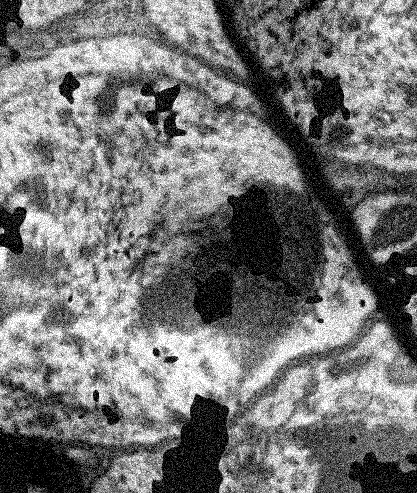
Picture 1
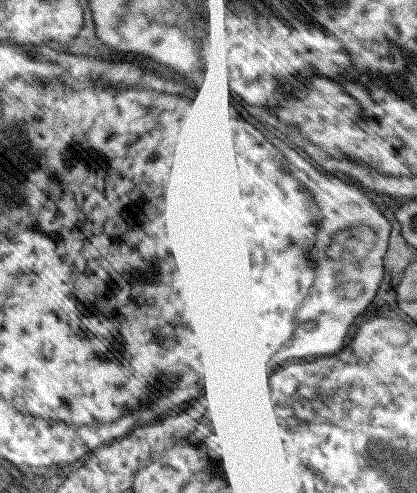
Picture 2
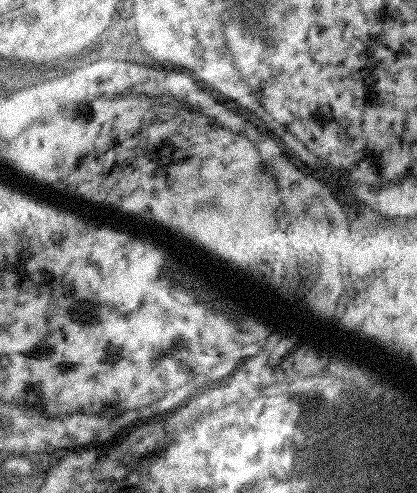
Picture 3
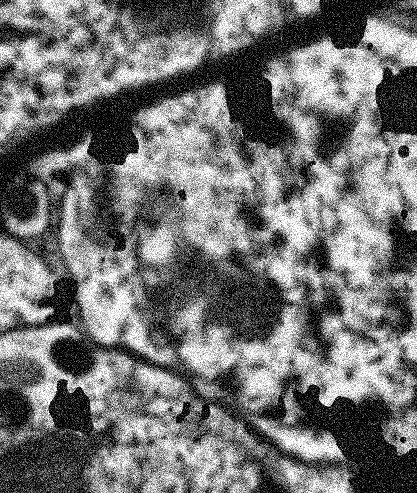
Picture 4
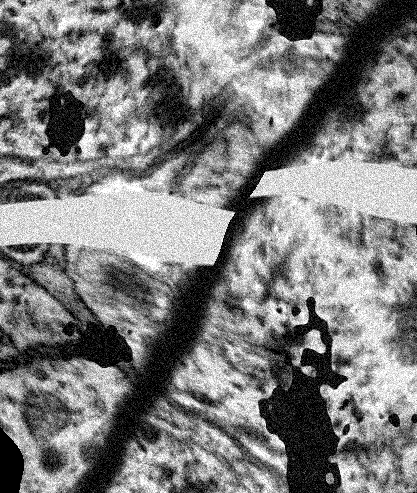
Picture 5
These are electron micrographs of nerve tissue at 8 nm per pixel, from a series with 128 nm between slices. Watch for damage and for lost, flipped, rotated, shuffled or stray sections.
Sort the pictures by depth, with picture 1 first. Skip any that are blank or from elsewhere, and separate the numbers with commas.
1, 3, 4, 5, 2

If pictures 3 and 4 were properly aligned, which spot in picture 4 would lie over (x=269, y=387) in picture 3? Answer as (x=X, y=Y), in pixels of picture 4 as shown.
(x=153, y=409)

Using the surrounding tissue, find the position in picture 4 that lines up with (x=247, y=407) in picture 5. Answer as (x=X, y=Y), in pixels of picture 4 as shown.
(x=277, y=385)

